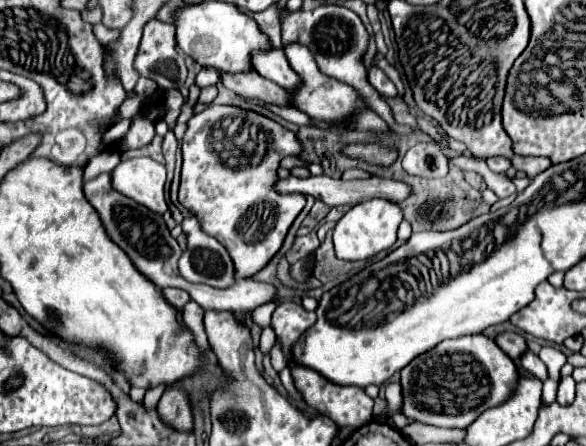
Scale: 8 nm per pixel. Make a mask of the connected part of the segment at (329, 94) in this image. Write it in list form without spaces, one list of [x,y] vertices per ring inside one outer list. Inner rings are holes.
[[[288,45],[286,49],[286,57],[290,61],[290,67],[294,69],[294,73],[298,73],[300,77],[300,89],[294,89],[290,91],[290,105],[304,111],[306,115],[314,117],[314,119],[320,119],[320,121],[328,121],[328,123],[336,123],[336,121],[344,121],[348,119],[350,115],[358,113],[360,109],[364,109],[366,105],[360,101],[358,93],[350,87],[350,85],[344,85],[340,81],[334,81],[334,79],[328,79],[324,77],[318,67],[316,67],[316,61],[312,57],[312,53],[304,47],[304,45]]]

